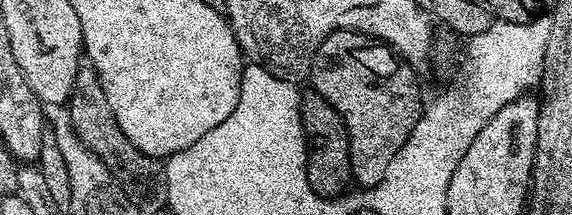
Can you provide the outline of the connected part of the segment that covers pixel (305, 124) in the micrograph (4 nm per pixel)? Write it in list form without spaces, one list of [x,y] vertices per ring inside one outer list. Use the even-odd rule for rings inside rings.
[[[308,87],[300,95],[300,127],[305,138],[312,137],[308,154],[308,186],[325,199],[339,198],[353,184],[348,133],[344,130],[342,115],[338,115],[338,111],[334,111],[334,107],[330,107],[315,89]]]

